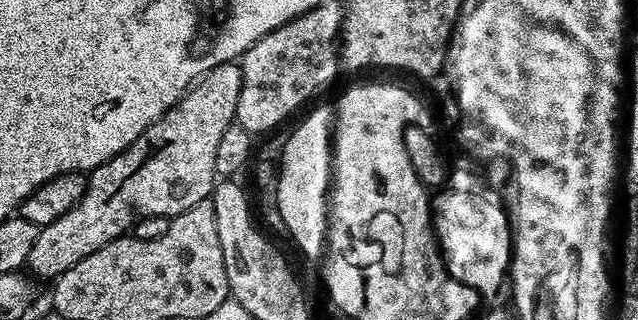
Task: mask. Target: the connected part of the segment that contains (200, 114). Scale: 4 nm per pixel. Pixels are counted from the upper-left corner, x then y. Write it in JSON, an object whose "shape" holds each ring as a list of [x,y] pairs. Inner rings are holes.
{"shape":[[[238,63],[213,66],[204,76],[199,77],[183,97],[172,106],[157,122],[153,122],[121,154],[114,156],[109,162],[94,168],[87,176],[87,193],[81,202],[69,214],[61,214],[61,218],[52,224],[42,225],[37,234],[37,242],[33,242],[33,250],[29,250],[26,267],[32,277],[54,281],[69,266],[77,266],[81,258],[89,258],[101,246],[128,235],[132,228],[144,216],[179,216],[189,206],[197,206],[197,202],[210,197],[216,183],[215,163],[217,162],[217,146],[225,130],[235,123],[237,114],[237,98],[241,98],[241,78],[243,69]]]}

